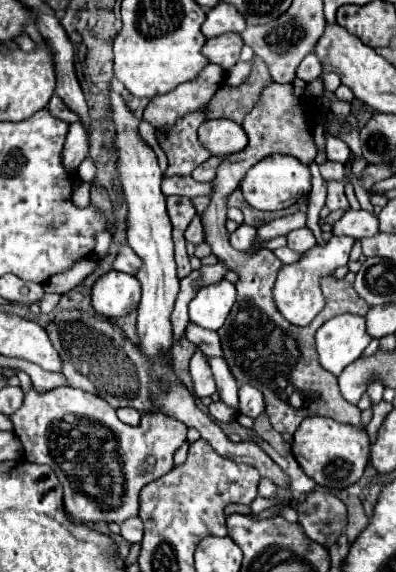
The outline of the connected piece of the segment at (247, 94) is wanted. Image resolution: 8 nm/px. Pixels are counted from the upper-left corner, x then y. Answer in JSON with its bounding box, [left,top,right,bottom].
[205,58,271,124]

